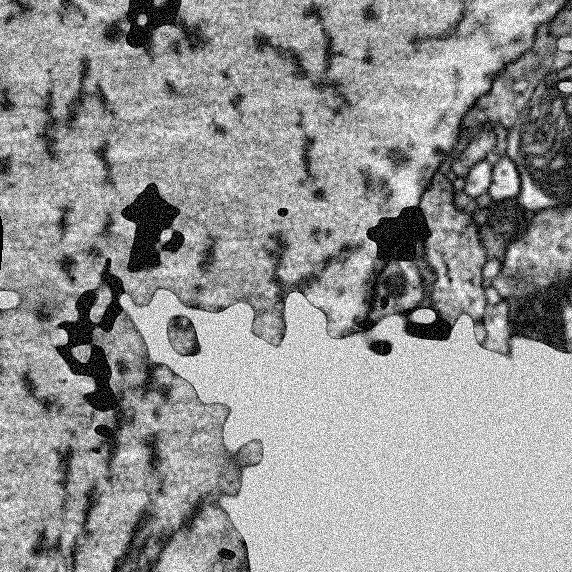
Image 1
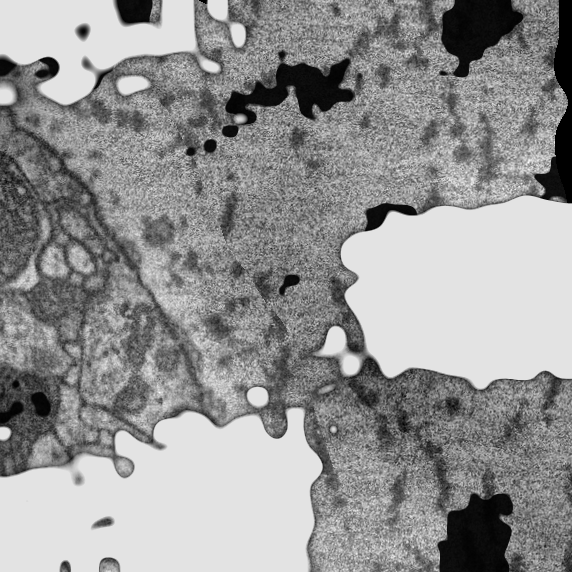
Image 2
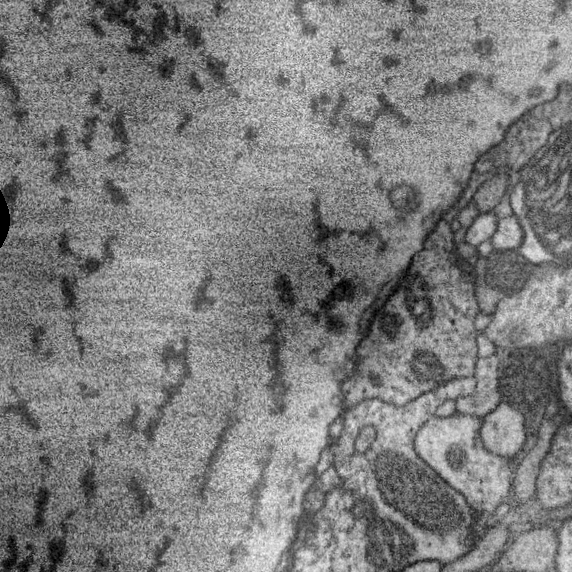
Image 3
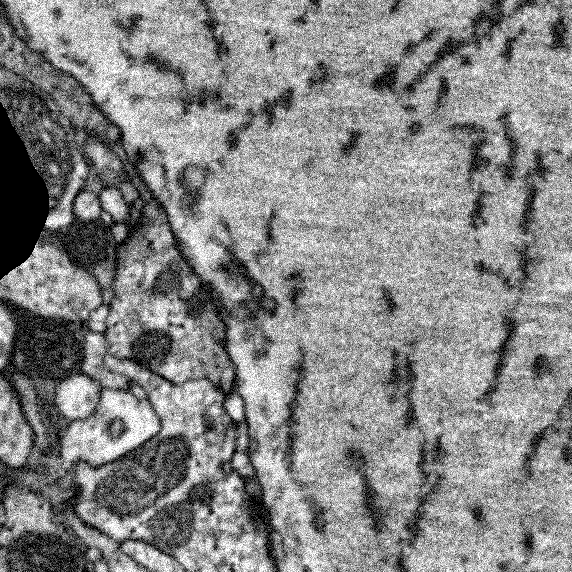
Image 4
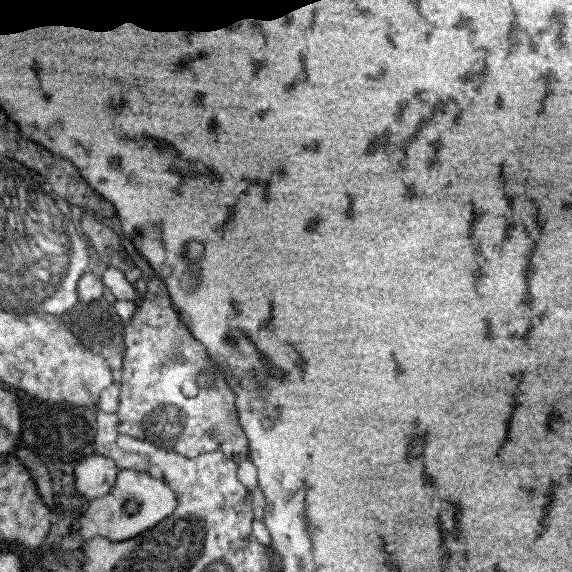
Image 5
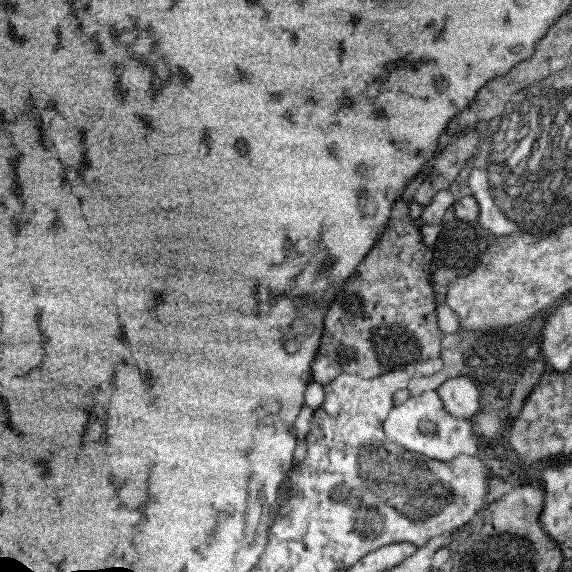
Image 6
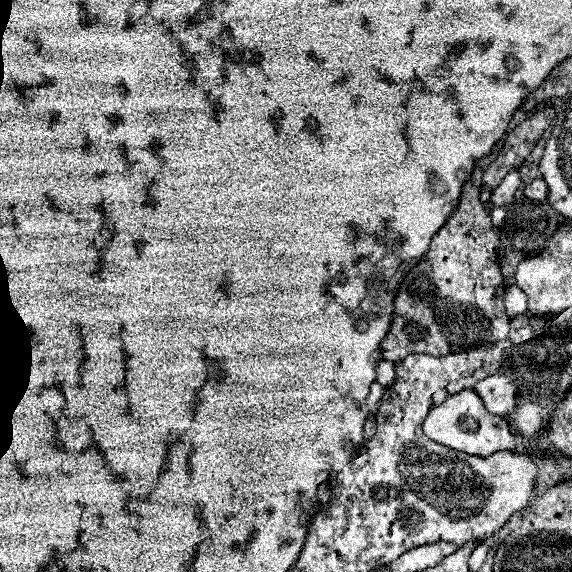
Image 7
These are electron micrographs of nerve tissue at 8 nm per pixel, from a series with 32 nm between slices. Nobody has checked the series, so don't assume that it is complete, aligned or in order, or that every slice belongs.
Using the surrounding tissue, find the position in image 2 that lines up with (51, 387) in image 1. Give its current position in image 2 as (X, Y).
(497, 411)

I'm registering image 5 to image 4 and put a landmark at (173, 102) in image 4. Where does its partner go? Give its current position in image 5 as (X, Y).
(168, 177)

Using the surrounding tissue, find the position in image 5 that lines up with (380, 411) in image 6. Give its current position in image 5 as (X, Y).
(180, 489)

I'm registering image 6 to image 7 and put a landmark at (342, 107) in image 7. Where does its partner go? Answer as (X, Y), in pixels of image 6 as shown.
(271, 128)

